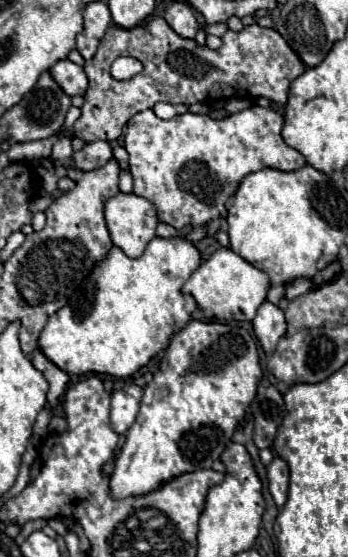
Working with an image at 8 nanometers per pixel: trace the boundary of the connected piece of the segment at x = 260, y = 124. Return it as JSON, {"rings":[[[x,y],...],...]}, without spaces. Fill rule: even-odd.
{"rings":[[[258,104],[220,120],[200,114],[182,114],[170,120],[160,120],[154,110],[142,110],[130,118],[124,136],[124,148],[130,154],[128,164],[134,178],[134,194],[154,202],[158,220],[174,226],[176,230],[182,230],[188,224],[194,228],[208,224],[212,218],[226,214],[228,200],[246,174],[262,168],[298,170],[306,164],[304,156],[282,140],[282,124],[284,116],[280,112],[274,108],[262,108]]]}

